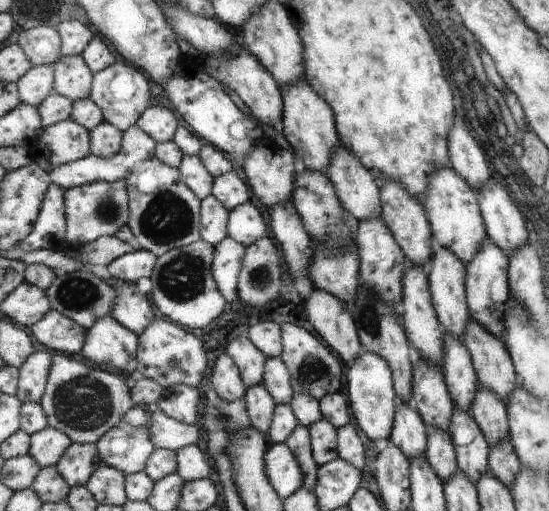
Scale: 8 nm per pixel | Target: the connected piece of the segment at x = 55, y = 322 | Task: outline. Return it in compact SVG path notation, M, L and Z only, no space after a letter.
M53 310L32 331L39 342L53 350L61 350L71 356L83 355L89 338L89 330L72 320L65 313Z

